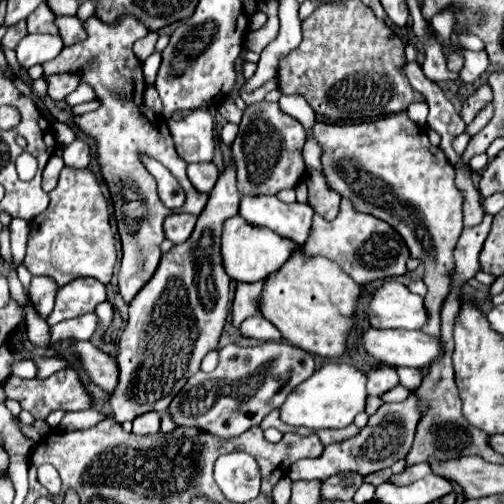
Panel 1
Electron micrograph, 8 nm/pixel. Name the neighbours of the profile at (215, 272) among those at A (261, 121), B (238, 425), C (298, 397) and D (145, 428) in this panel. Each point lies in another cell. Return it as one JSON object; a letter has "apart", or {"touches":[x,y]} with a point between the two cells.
{"A":{"touches":[236,176]},"B":{"touches":[177,393]},"C":"apart","D":{"touches":[146,412]}}

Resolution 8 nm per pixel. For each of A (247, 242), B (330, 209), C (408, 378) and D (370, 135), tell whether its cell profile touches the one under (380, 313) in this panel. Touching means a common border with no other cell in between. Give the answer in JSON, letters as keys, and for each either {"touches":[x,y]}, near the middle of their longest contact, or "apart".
{"A":"apart","B":"apart","C":"apart","D":{"touches":[426,313]}}

